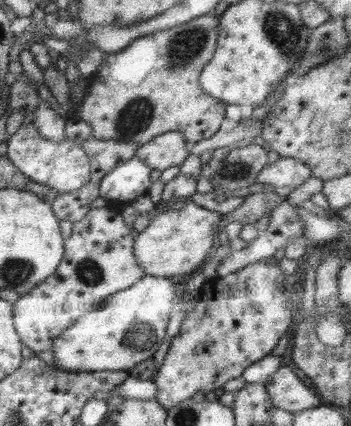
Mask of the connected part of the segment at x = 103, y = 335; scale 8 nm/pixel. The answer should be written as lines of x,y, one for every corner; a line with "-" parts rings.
145,275
125,290
116,292
102,306
76,320
54,341
54,360
63,371
130,370
154,356
166,335
177,284
172,277

